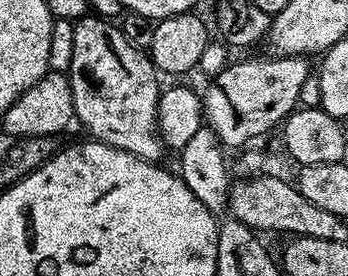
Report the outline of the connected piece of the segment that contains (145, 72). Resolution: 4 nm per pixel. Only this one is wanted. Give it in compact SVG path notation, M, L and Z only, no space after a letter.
M84 16L75 22L73 60L69 71L73 88L73 108L78 125L88 130L96 142L104 142L129 152L147 162L158 163L165 154L165 145L157 133L161 75L142 49L136 48L114 21L98 16Z

